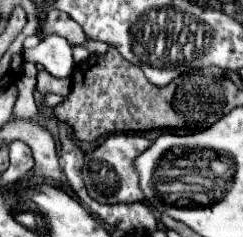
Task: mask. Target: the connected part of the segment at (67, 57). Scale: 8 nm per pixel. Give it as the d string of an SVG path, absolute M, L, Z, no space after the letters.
M57 34L47 36L45 40L39 42L37 48L24 52L24 60L43 66L49 74L59 76L59 78L71 76L73 66L75 66L73 54L71 54L71 44Z

